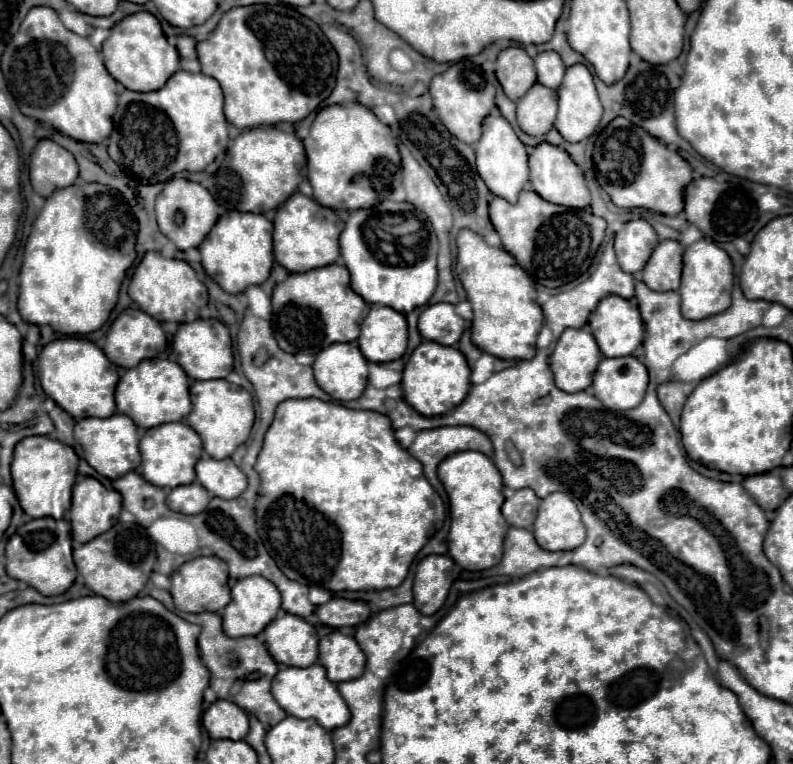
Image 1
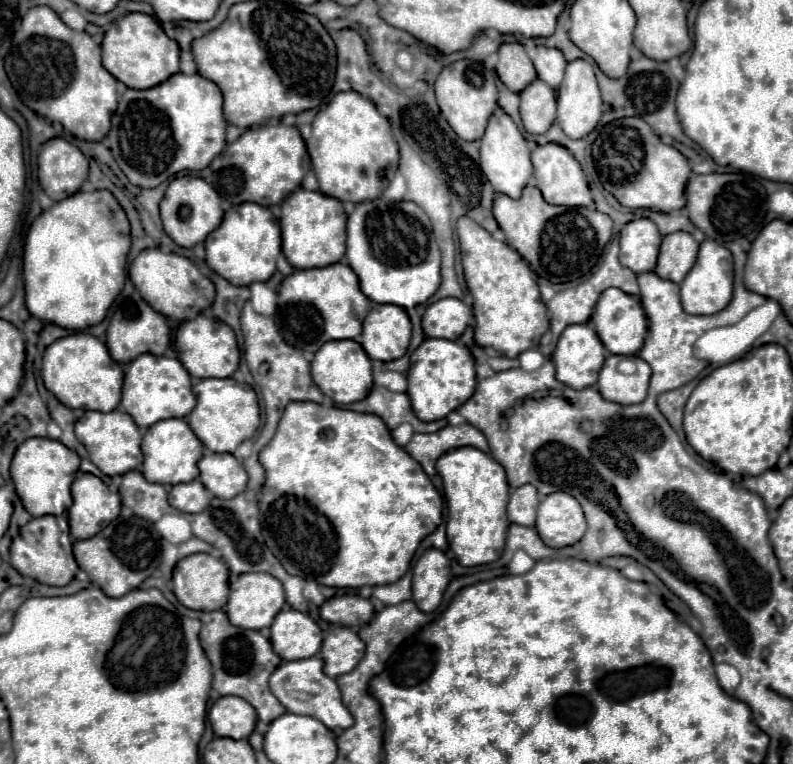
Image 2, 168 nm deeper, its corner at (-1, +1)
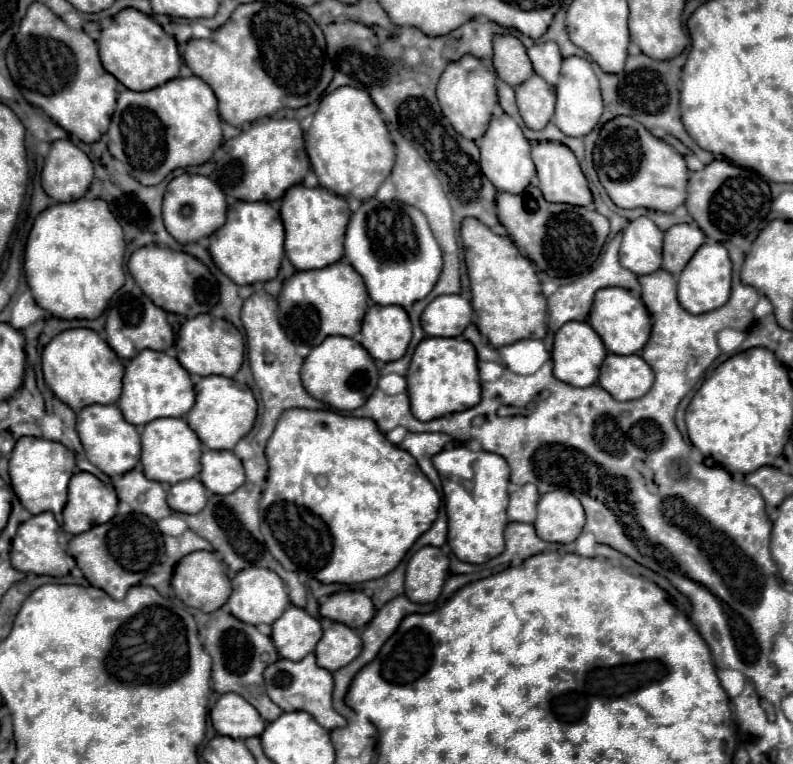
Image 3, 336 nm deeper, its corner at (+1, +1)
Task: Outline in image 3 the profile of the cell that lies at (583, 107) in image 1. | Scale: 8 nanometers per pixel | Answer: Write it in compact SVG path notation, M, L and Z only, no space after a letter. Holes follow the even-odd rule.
M582 57L564 59L560 81L556 85L556 113L552 119L554 125L570 137L584 137L596 127L600 115L602 115L602 97L600 97L598 77L592 65Z

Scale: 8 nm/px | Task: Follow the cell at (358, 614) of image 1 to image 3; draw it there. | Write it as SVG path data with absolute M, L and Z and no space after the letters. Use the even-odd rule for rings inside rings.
M340 591L320 603L320 615L352 629L364 627L374 617L374 605L362 591Z

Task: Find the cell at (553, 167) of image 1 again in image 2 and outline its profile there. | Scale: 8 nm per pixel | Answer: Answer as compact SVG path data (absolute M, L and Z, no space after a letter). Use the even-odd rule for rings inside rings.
M556 143L536 145L532 149L532 165L534 165L534 177L536 187L542 191L544 199L552 205L566 205L566 207L592 207L592 195L584 177L584 171L580 163L574 159L574 155Z

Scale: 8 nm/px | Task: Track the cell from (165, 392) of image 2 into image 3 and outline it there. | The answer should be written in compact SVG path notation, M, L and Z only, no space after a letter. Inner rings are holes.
M140 351L126 365L124 389L118 401L124 419L132 425L146 425L160 417L182 417L195 403L195 390L190 373L174 359L162 351Z

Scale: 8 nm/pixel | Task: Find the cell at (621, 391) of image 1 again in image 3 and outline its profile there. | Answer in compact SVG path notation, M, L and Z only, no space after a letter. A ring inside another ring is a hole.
M608 353L602 367L598 385L606 389L616 401L632 401L644 397L654 383L654 373L648 363L638 355L620 357Z

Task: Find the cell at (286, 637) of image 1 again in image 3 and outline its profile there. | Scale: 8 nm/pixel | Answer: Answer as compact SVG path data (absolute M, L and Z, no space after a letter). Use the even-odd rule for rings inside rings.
M294 605L272 623L272 641L276 651L280 657L290 661L300 661L300 657L314 653L320 637L320 621Z

